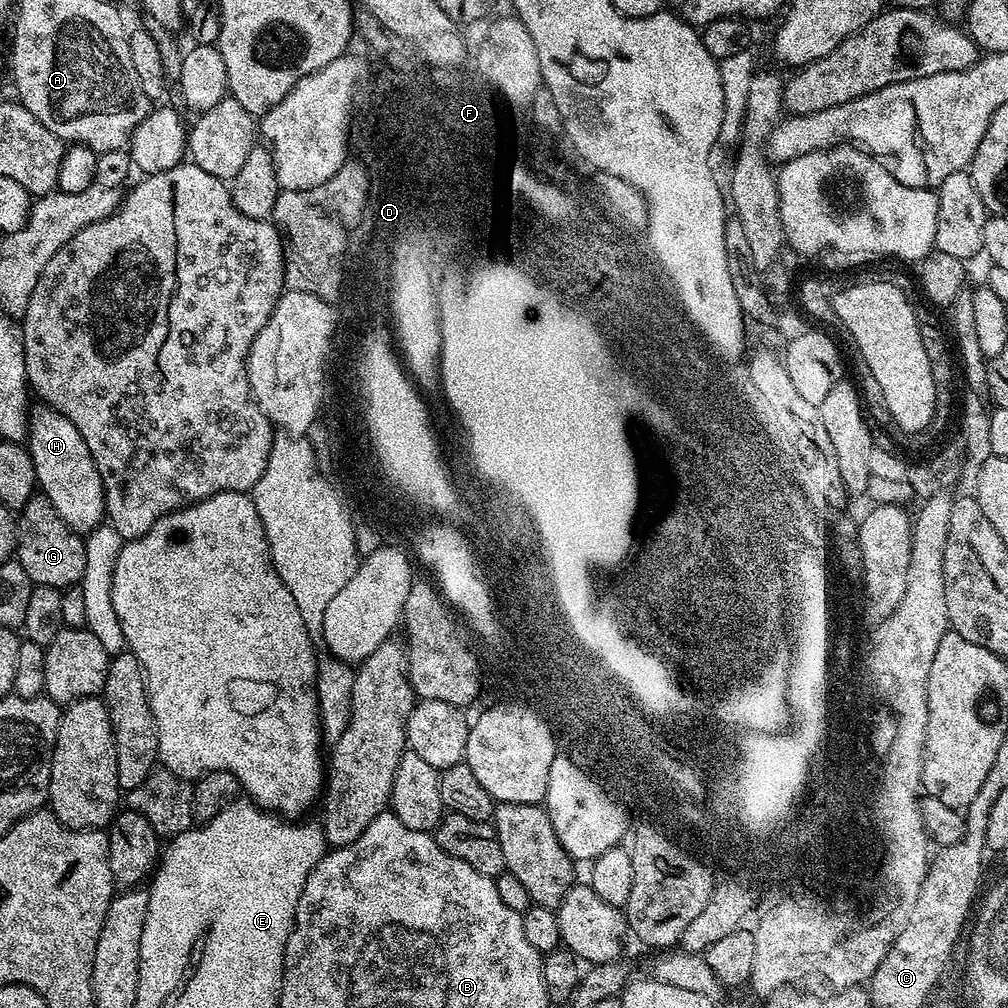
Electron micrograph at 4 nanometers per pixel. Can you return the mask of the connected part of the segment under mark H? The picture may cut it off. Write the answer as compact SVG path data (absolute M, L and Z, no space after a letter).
M51 404L37 405L28 413L26 447L34 462L39 491L47 496L54 510L62 514L62 522L66 522L70 530L81 534L92 532L105 523L106 513L102 474L98 474L90 446L86 446L86 438L78 434L78 426L74 426L66 414L58 414Z

